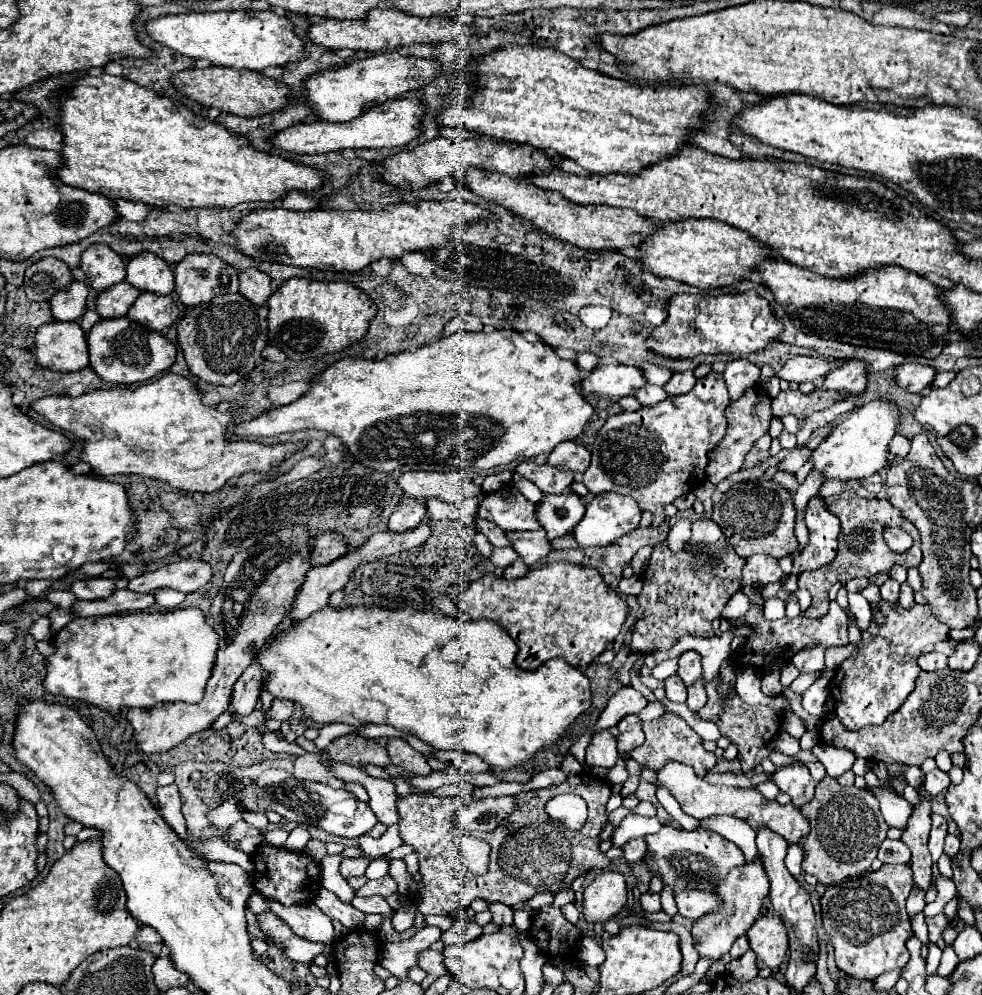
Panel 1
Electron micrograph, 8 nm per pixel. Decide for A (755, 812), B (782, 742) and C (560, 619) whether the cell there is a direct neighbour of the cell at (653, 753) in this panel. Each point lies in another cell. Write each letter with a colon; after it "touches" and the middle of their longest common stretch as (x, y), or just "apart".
A: touches (681, 763)
B: apart
C: apart

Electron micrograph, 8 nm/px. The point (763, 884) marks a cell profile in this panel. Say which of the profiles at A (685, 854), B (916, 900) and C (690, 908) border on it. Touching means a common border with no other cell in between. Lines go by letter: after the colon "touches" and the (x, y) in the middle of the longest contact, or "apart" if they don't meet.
A: touches (729, 872)
B: apart
C: touches (715, 912)

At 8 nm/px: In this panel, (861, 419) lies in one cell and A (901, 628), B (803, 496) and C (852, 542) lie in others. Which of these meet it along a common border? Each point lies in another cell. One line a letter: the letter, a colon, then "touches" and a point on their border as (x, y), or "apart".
A: apart
B: touches (821, 471)
C: apart

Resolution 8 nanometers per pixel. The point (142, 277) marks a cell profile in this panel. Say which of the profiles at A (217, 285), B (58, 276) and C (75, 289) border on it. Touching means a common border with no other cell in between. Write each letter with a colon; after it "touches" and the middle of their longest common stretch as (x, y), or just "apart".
A: touches (174, 279)
B: apart
C: apart

